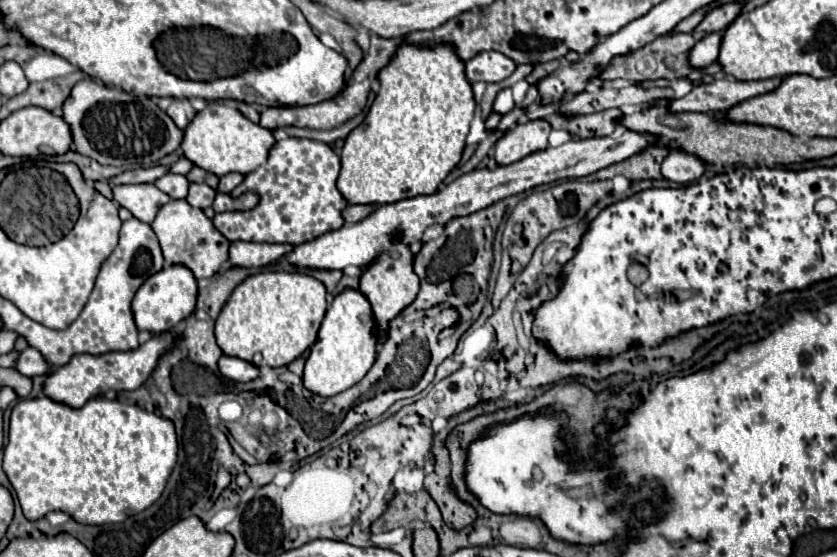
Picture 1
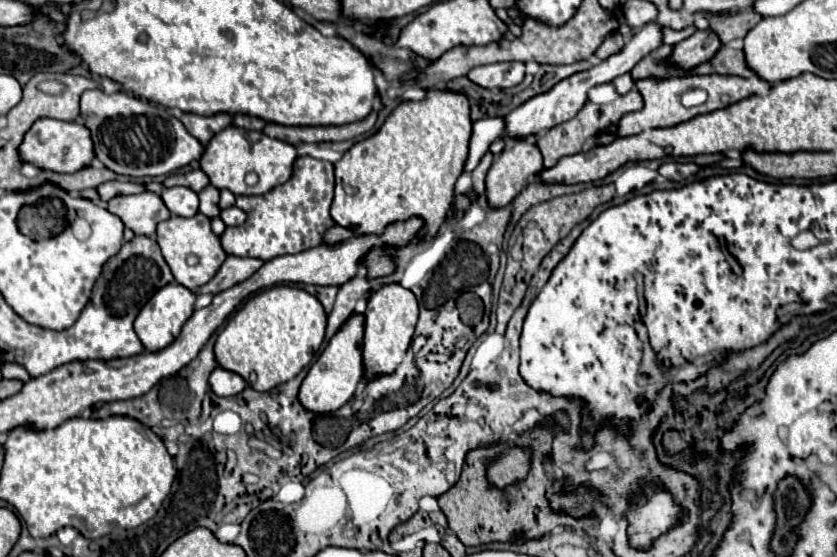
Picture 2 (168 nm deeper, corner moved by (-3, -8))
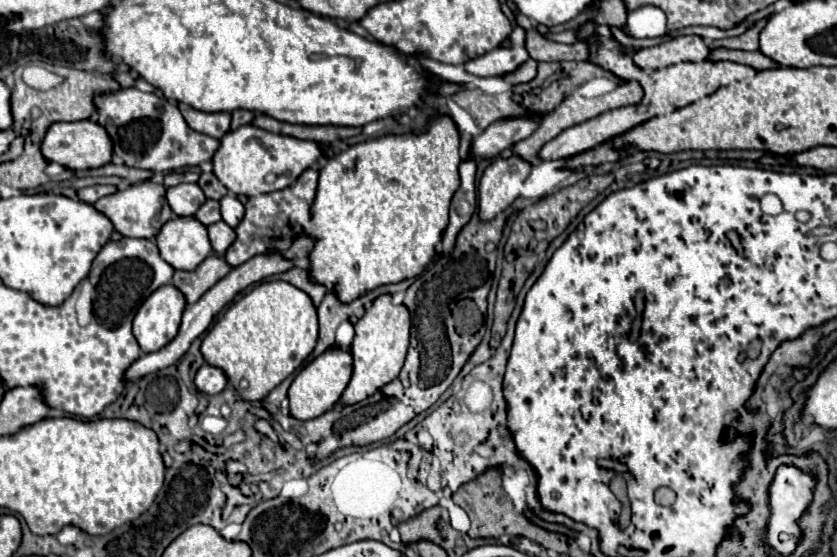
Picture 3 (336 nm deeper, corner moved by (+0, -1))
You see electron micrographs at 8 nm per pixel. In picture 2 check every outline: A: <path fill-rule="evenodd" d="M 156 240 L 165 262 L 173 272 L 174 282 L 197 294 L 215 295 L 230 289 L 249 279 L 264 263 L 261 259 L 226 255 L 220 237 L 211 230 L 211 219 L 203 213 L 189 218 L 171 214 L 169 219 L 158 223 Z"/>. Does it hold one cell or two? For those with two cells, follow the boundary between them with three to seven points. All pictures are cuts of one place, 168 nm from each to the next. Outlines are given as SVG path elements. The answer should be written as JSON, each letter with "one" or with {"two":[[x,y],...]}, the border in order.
{"A":{"two":[[227,255],[212,277],[196,291]]}}

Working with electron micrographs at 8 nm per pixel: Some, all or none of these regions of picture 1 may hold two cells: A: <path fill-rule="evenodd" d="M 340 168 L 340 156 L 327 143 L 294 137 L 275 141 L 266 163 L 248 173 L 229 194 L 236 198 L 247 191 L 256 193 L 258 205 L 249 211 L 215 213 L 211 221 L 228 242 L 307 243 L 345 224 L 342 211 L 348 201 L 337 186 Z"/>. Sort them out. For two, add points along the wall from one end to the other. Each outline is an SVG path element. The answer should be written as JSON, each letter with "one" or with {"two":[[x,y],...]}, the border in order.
{"A":"one"}

